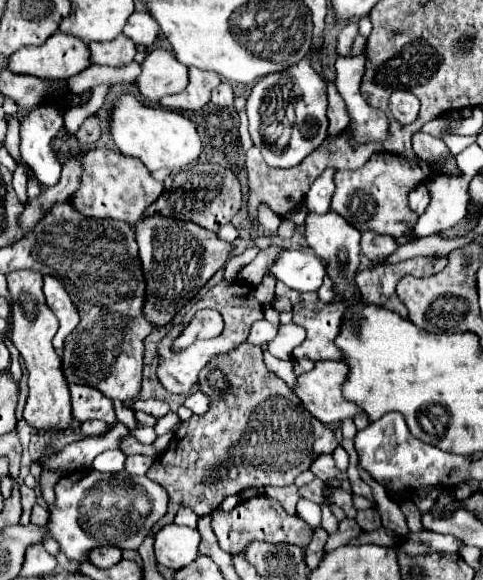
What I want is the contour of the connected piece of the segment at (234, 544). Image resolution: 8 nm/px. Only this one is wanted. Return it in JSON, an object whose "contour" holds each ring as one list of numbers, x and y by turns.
{"contour":[[258,495,246,501,240,501,230,513,222,515,218,511,212,513,212,529,218,537,218,543,228,553,244,551,252,541,266,541,266,543,290,543,298,547,306,547,312,539,314,529,298,515,286,513,286,509,268,495]]}

